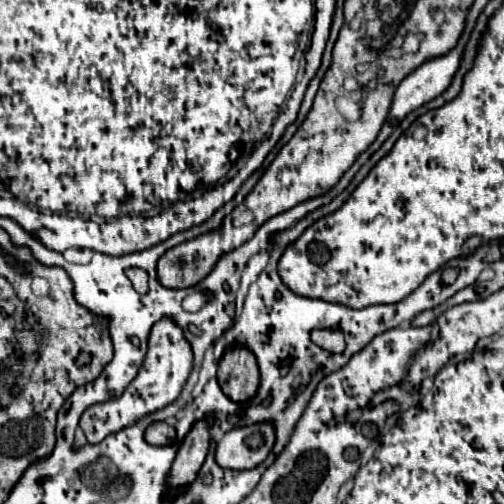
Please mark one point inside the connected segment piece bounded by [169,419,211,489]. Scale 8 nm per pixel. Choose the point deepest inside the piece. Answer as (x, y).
(191, 454)

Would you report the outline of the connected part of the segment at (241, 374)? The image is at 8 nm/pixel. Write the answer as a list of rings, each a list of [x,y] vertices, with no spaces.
[[[243,345],[229,347],[219,361],[217,381],[229,399],[251,399],[259,387],[259,367],[255,355]]]

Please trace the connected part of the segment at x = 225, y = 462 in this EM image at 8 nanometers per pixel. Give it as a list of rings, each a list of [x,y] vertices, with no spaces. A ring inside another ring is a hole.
[[[269,423],[237,427],[217,443],[215,461],[223,469],[253,469],[265,461],[275,443],[275,431]]]

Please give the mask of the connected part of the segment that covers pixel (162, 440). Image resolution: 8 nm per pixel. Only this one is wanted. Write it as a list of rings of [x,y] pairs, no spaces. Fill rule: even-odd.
[[[151,423],[145,431],[145,441],[149,445],[171,445],[175,441],[175,429],[167,423]]]

